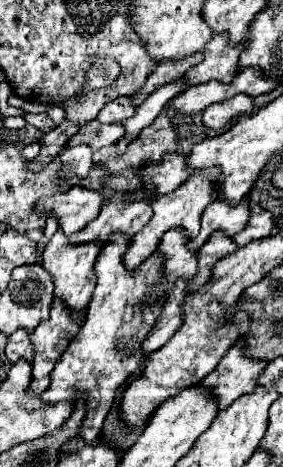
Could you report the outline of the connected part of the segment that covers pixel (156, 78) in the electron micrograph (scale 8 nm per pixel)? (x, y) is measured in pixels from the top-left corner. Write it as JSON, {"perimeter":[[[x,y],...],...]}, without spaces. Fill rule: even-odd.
{"perimeter":[[[198,52],[194,56],[186,56],[186,60],[174,60],[174,64],[158,64],[156,70],[148,76],[146,84],[138,92],[134,92],[134,104],[136,106],[142,104],[146,100],[146,96],[152,94],[162,84],[170,84],[172,80],[182,78],[182,74],[186,74],[200,58],[202,58],[202,52]]]}

